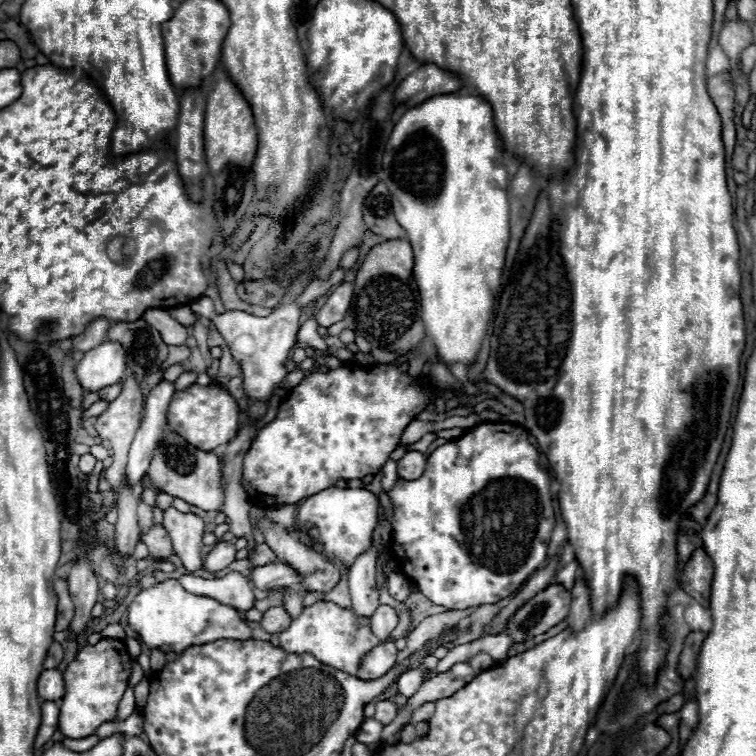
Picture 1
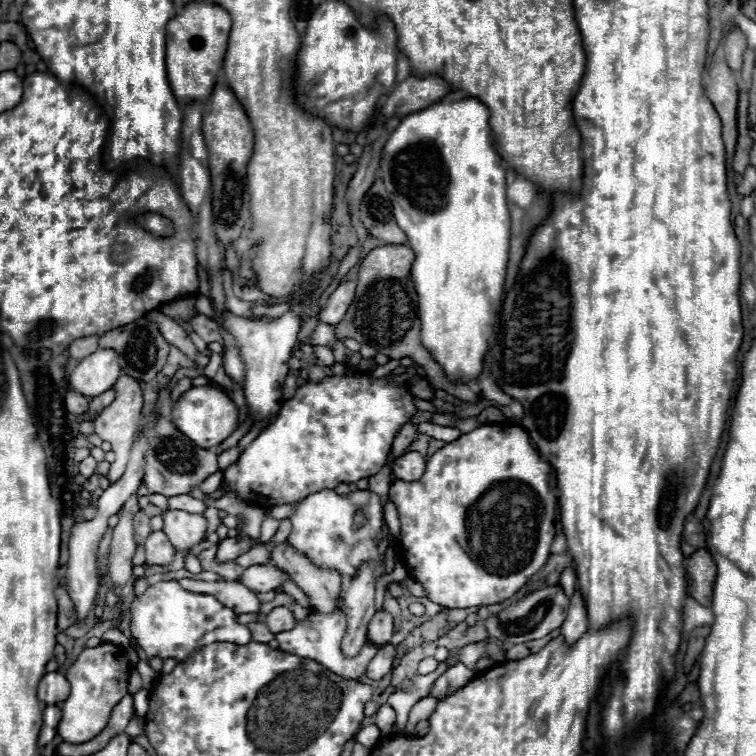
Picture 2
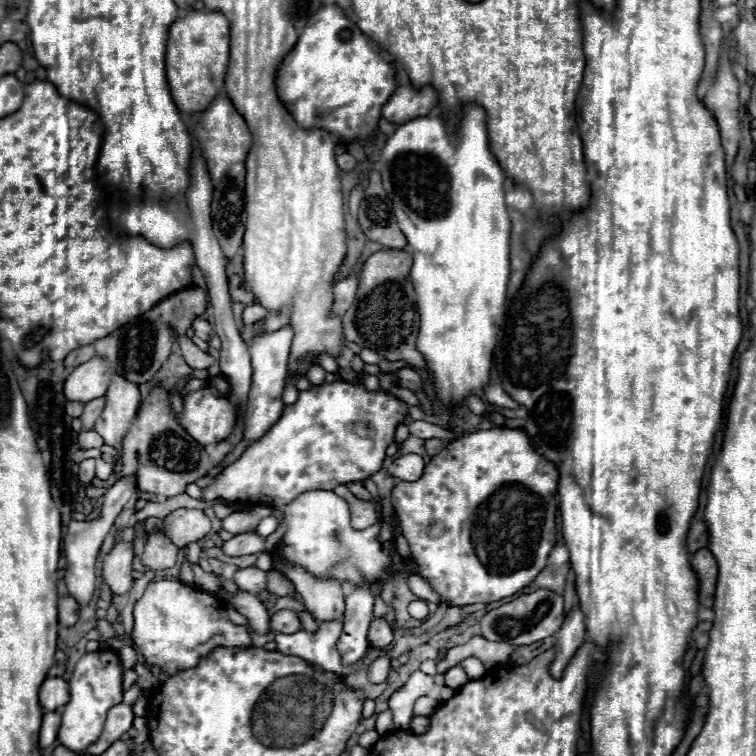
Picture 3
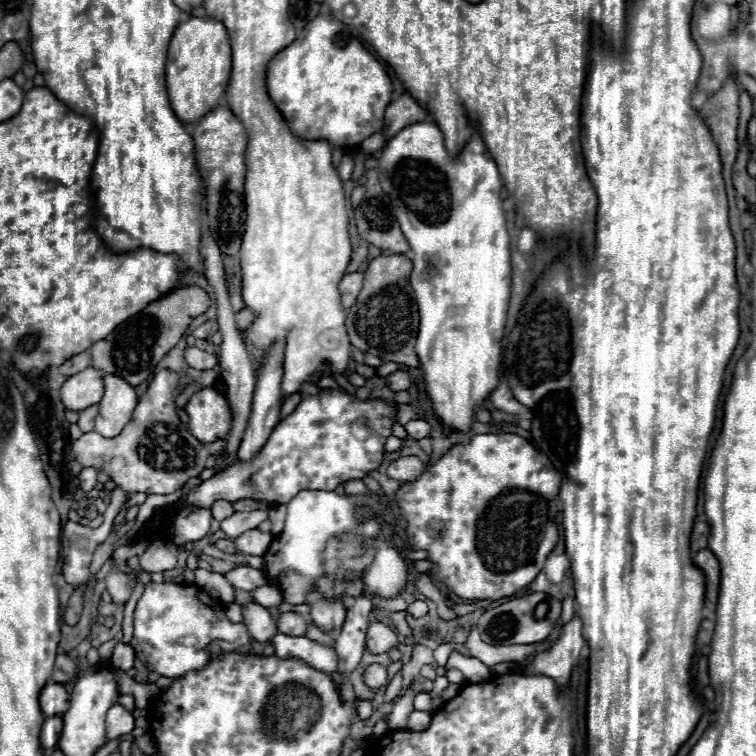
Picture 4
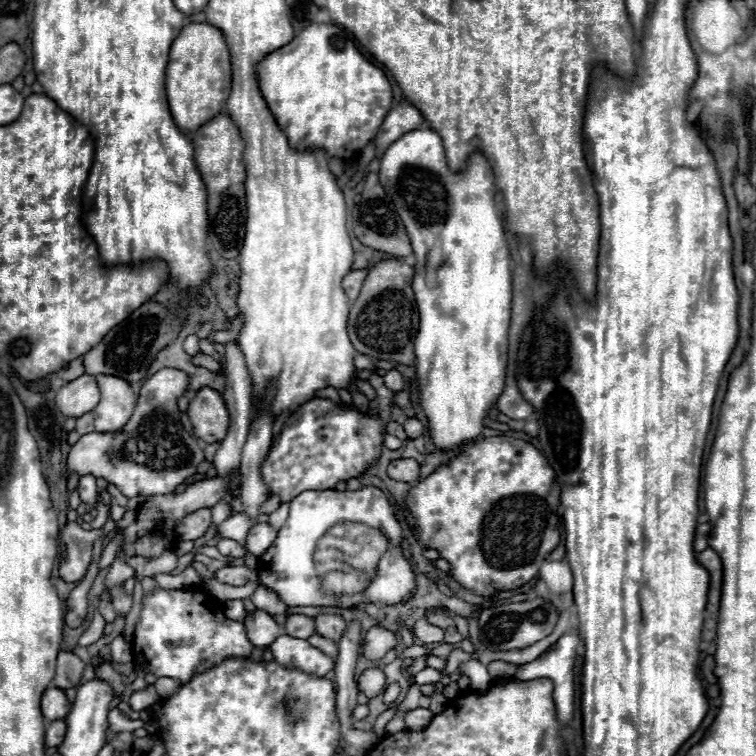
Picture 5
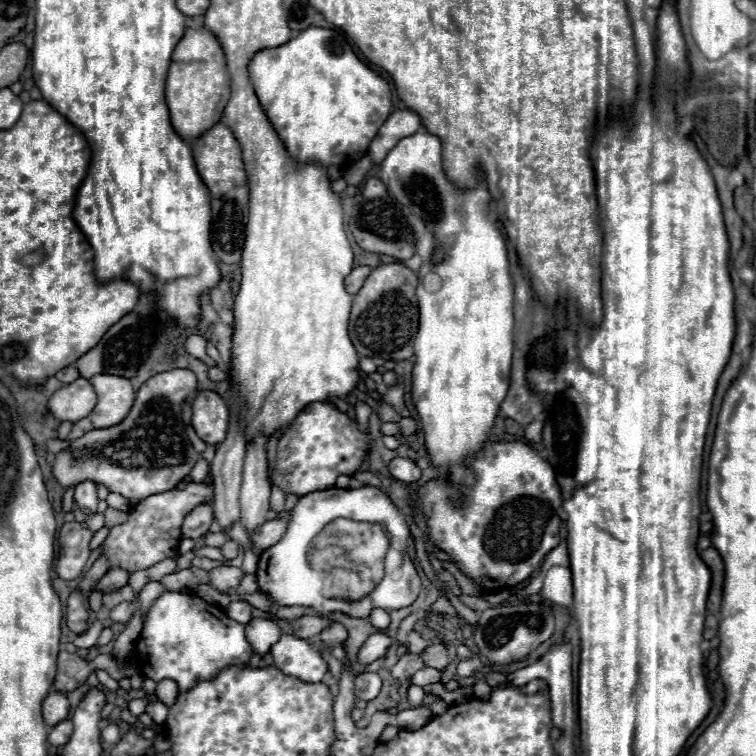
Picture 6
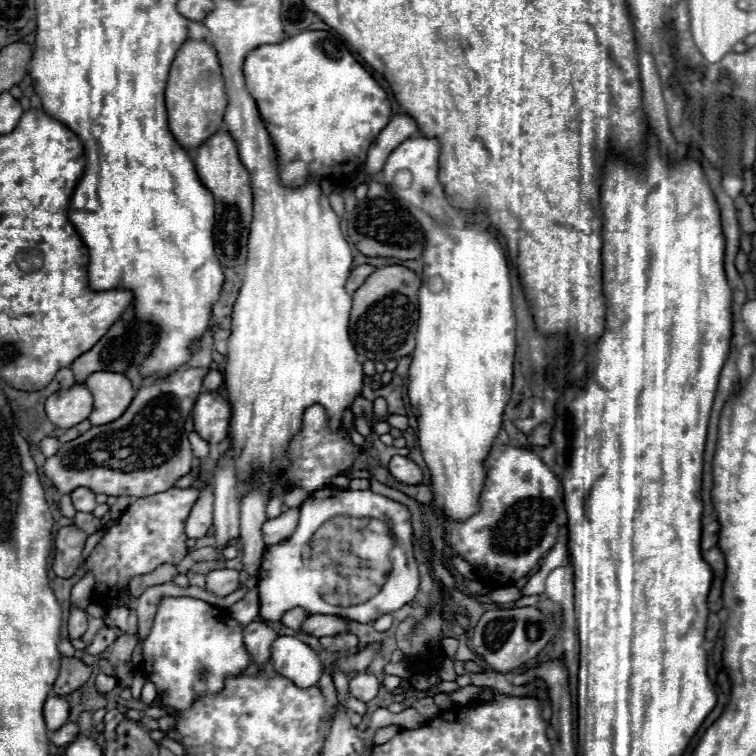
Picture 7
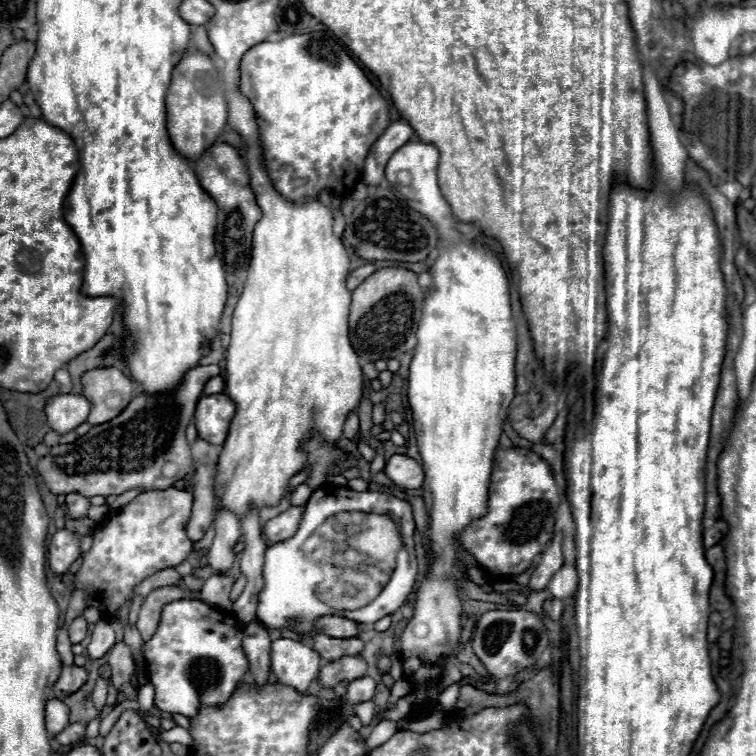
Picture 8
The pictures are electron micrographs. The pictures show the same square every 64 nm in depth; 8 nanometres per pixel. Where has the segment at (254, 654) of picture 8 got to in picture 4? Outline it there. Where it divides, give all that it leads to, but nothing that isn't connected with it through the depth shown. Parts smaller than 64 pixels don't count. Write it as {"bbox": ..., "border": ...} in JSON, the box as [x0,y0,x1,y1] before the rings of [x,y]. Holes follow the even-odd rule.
{"bbox":[242,600,278,642],"border":[[[254,600],[242,604],[242,614],[244,614],[244,624],[248,626],[248,632],[254,640],[268,642],[278,632],[270,612],[264,606],[256,604]]]}

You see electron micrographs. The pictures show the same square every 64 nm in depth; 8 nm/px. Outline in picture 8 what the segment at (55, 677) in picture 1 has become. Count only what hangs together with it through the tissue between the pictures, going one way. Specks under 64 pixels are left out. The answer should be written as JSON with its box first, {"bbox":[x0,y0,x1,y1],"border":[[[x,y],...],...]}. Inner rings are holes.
{"bbox":[46,698,68,736],"border":[[[50,698],[46,702],[46,730],[54,736],[56,732],[62,732],[68,724],[68,706],[58,698]]]}

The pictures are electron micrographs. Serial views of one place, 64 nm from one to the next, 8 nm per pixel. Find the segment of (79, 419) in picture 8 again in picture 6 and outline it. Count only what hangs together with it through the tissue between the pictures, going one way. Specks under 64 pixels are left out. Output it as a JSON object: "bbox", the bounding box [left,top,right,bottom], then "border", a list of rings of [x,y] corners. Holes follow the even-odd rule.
{"bbox":[48,378,96,422],"border":[[[78,378],[72,384],[56,390],[48,402],[50,412],[62,422],[76,422],[82,420],[92,412],[96,406],[96,392],[88,378]]]}

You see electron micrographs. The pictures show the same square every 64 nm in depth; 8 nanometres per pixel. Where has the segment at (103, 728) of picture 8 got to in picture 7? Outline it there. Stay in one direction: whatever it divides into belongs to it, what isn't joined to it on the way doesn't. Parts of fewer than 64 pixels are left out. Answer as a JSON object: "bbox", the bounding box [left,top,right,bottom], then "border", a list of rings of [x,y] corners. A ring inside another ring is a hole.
{"bbox":[103,709,124,732],"border":[[[112,709],[108,711],[103,719],[104,722],[103,732],[115,730],[115,728],[123,720],[123,718],[124,714],[120,712],[118,709]]]}

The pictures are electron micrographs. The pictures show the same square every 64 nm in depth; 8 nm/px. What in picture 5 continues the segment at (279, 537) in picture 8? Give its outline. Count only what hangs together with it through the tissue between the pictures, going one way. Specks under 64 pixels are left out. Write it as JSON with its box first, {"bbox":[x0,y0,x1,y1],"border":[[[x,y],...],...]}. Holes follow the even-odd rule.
{"bbox":[246,522,276,556],"border":[[[268,522],[264,524],[256,524],[254,528],[250,528],[248,538],[246,538],[246,550],[254,556],[262,556],[276,540],[276,530],[272,530],[272,526]]]}

